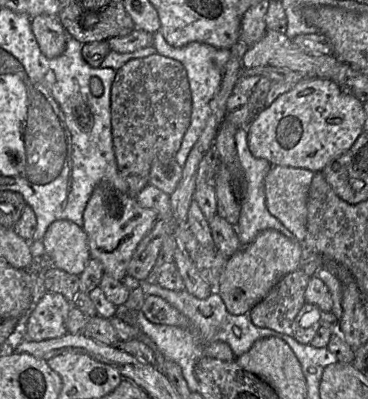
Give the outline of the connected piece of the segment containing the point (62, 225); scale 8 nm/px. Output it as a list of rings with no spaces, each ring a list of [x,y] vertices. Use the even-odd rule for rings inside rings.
[[[71,221],[53,222],[41,241],[51,267],[67,273],[80,276],[91,258],[85,231]]]

